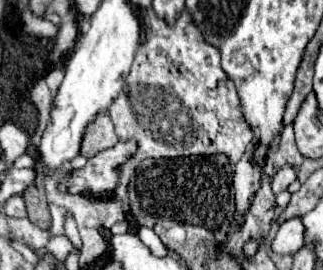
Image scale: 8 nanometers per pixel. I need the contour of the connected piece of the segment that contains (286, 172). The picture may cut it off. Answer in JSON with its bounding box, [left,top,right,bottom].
[271,163,297,195]

